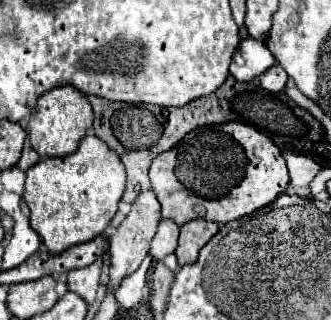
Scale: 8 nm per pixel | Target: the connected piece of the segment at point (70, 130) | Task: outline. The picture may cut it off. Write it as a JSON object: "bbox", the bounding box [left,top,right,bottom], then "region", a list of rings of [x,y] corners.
{"bbox":[29,87,93,157],"region":[[[55,87],[53,91],[47,91],[39,97],[35,109],[31,111],[29,119],[29,141],[31,147],[41,157],[61,157],[69,155],[77,149],[81,137],[85,137],[89,125],[93,123],[93,111],[87,101],[87,97],[77,91],[75,87]]]}

